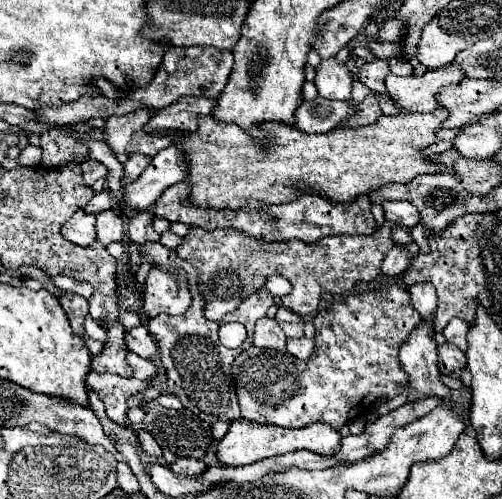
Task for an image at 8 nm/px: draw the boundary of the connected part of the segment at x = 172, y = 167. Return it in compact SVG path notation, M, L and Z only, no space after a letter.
M169 145L151 159L151 165L141 173L135 183L125 187L123 201L133 209L149 209L167 187L183 181L185 177L185 155L177 149L177 145Z

